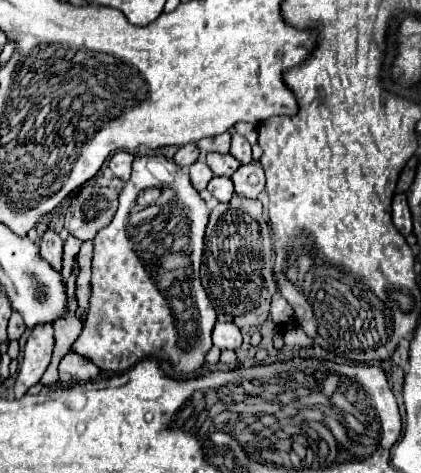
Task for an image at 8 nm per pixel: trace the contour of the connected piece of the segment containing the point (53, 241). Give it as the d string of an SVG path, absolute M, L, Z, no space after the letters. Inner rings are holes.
M47 230L41 238L41 258L47 260L55 270L61 270L61 256L63 256L63 240L55 230Z

